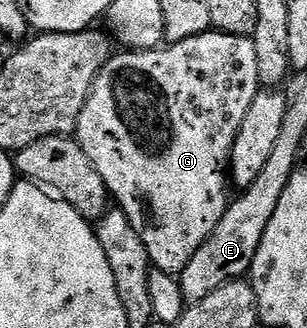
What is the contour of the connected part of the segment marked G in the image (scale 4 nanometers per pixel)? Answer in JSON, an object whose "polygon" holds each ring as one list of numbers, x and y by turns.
{"polygon":[[212,30,197,34,193,38,185,38,176,44,168,43,166,46,143,51,123,50,119,53,112,55,95,79,95,85,91,87,89,98,81,110,81,118,79,125,75,127,74,135,85,150,89,162,93,162,97,174,101,174,114,203,127,215,129,222,133,222,133,230,141,234,141,242,145,242,145,250,149,250,152,265,158,271,178,274,183,271,189,258,197,254,201,242,205,242,205,238,213,234,217,222,221,222,229,203,227,188,229,189,229,165,233,142,241,130,241,122,245,122,245,114,249,114,249,106,253,106,253,98,261,90,255,42,251,36,234,36,228,32]]}

